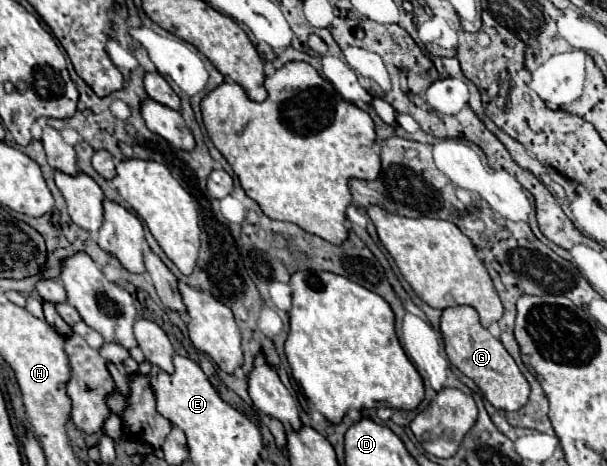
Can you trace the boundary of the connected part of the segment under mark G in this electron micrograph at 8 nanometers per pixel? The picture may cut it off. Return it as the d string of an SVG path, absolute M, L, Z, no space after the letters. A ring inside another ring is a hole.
M446 307L440 317L440 333L450 363L458 367L466 377L470 377L496 409L518 411L526 405L530 395L528 381L504 349L504 345L480 325L474 307Z

